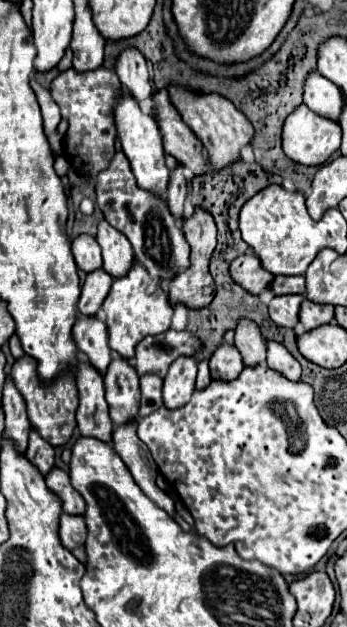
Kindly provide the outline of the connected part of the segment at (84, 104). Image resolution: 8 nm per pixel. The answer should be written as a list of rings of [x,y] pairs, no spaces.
[[[69,68],[59,72],[51,82],[51,98],[61,110],[61,118],[67,120],[69,128],[65,132],[65,158],[79,172],[83,182],[93,184],[97,174],[109,166],[115,154],[115,126],[113,126],[113,102],[117,94],[119,78],[115,72],[97,68],[89,70],[89,74],[77,74],[77,70]]]

